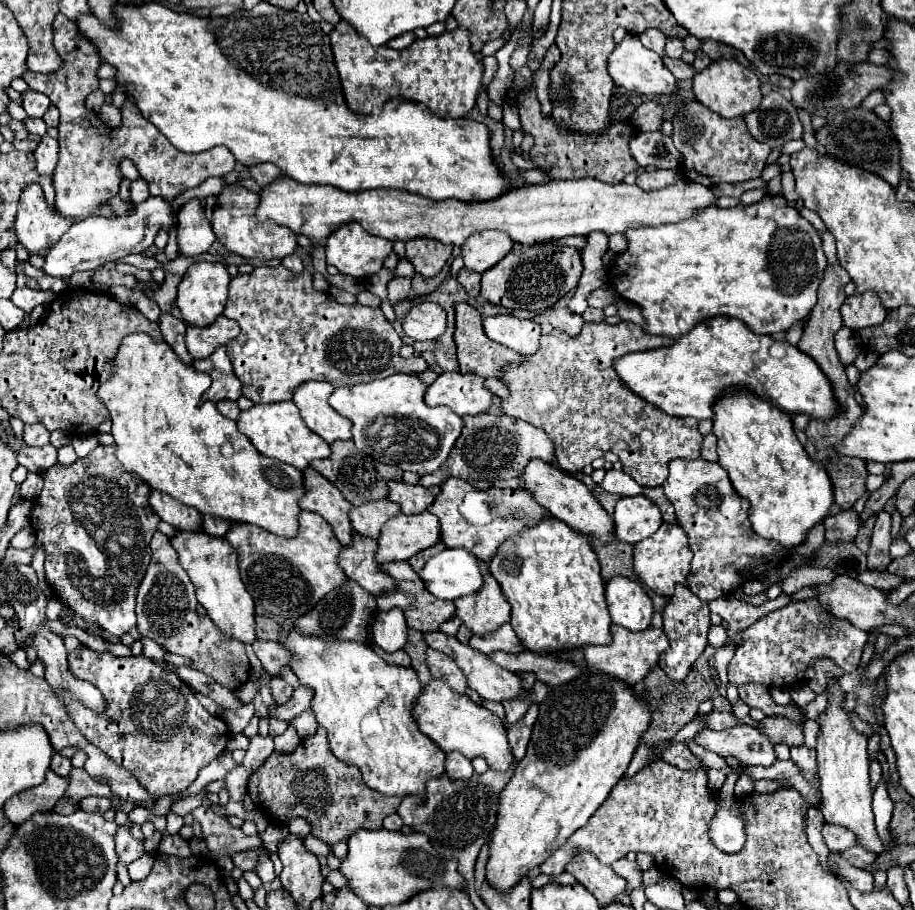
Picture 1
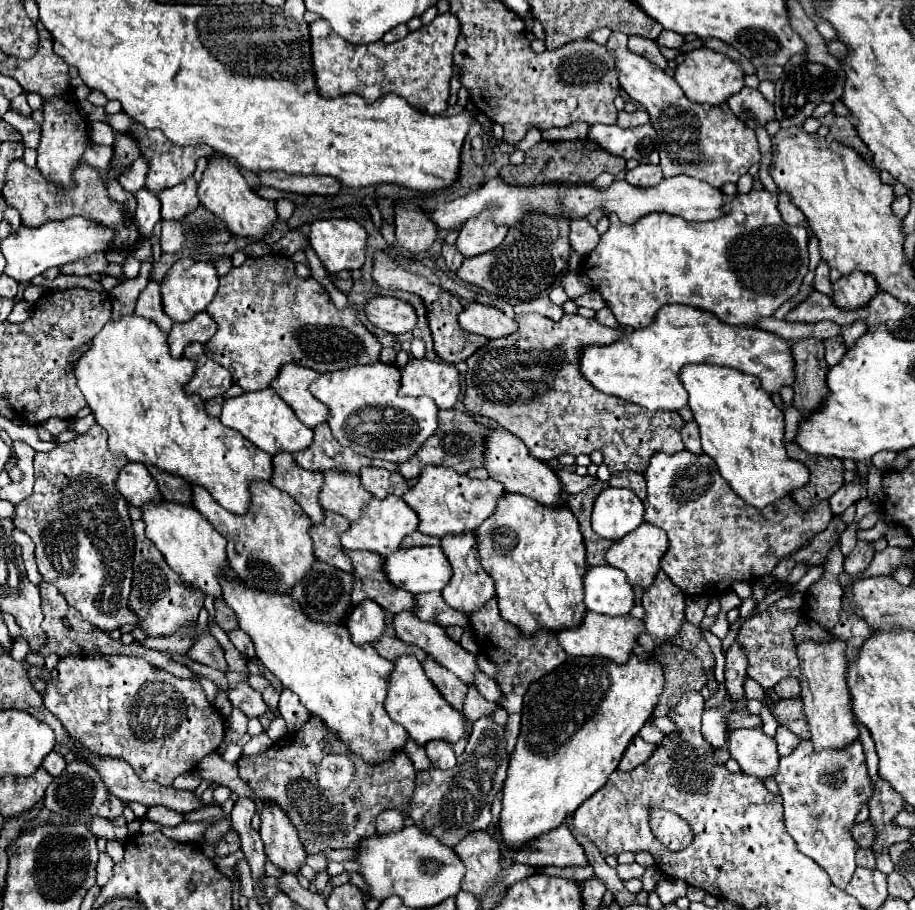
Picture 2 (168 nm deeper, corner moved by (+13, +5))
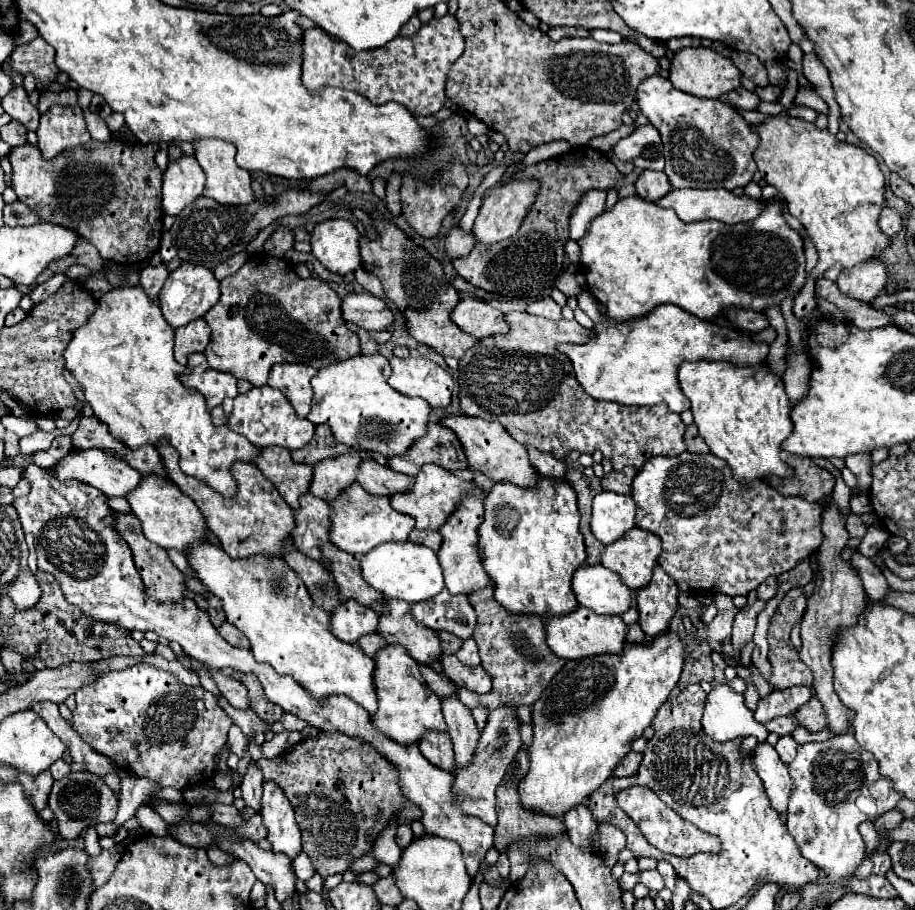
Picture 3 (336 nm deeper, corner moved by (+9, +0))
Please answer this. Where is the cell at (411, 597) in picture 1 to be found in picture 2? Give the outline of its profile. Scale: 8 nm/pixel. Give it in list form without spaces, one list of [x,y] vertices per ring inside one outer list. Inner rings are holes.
[[[346,551],[354,565],[354,589],[352,589],[352,603],[358,605],[360,601],[372,599],[382,609],[390,613],[410,611],[416,613],[414,595],[408,591],[396,589],[386,573],[384,573],[384,559],[370,551]]]

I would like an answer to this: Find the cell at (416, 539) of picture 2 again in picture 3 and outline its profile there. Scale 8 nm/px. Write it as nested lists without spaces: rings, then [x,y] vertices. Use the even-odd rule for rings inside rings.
[[[412,530],[410,532],[410,538],[408,538],[410,542],[414,542],[414,544],[422,544],[422,546],[428,546],[428,548],[432,548],[434,552],[438,552],[438,548],[440,548],[440,544],[442,544],[442,536],[440,536],[440,532],[438,530]]]

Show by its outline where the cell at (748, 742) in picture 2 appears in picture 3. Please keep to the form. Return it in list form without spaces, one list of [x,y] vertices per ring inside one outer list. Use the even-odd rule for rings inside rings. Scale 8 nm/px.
[[[766,742],[758,744],[756,750],[752,752],[752,764],[764,782],[772,808],[778,814],[784,814],[788,810],[788,798],[794,790],[794,782],[788,774],[788,766],[780,760],[778,752]]]

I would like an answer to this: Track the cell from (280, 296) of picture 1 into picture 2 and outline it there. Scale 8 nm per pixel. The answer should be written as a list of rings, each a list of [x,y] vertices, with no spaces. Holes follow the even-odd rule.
[[[280,253],[248,257],[242,267],[230,269],[206,311],[218,323],[216,335],[204,345],[206,355],[226,367],[246,393],[270,387],[286,363],[328,373],[380,361],[382,343],[358,321],[356,309],[350,303],[344,311],[336,309],[324,287],[312,277],[296,279],[294,261]]]

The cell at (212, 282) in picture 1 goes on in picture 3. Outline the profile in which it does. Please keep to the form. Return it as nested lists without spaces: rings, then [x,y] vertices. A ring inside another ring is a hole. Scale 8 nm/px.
[[[182,262],[174,272],[170,272],[168,280],[164,282],[160,290],[160,306],[162,306],[162,316],[172,328],[182,328],[192,320],[202,318],[220,298],[218,290],[218,280],[214,278],[212,270],[192,264],[192,262]]]

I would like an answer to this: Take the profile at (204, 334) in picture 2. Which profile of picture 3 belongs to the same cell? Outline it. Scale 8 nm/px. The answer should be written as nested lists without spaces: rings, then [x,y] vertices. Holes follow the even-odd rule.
[[[204,318],[190,322],[188,326],[182,326],[176,330],[174,338],[174,356],[180,364],[186,364],[188,356],[192,352],[204,352],[210,342],[210,326]]]

